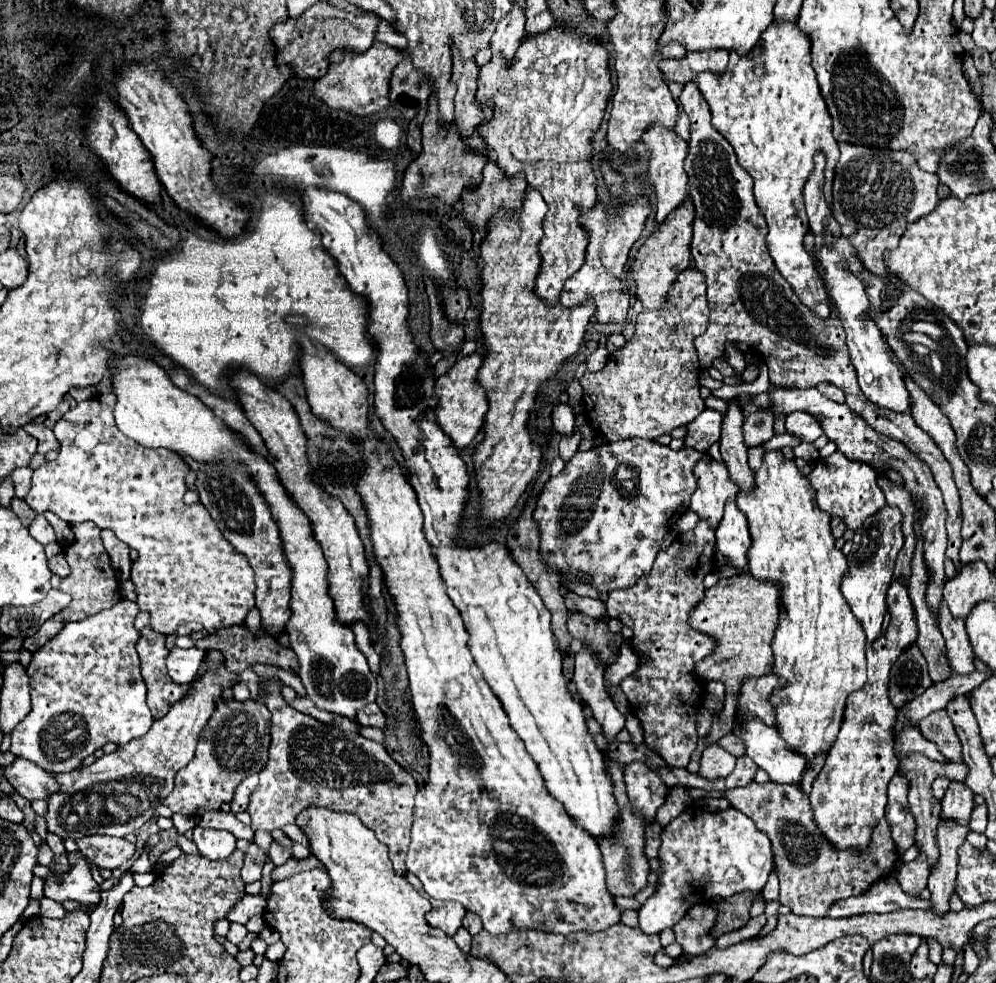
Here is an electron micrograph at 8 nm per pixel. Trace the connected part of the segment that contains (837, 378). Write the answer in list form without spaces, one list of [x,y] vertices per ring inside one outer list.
[[[687,83],[679,95],[679,103],[685,111],[685,115],[691,121],[691,141],[689,141],[689,153],[685,159],[685,173],[689,177],[689,197],[695,207],[695,221],[693,221],[693,241],[691,241],[691,255],[695,259],[695,267],[705,275],[707,273],[707,299],[711,307],[711,317],[709,317],[709,327],[699,339],[695,339],[695,349],[697,357],[703,369],[711,367],[715,357],[721,357],[725,349],[719,349],[719,345],[725,345],[727,341],[737,341],[737,343],[747,343],[755,353],[761,355],[761,359],[769,367],[769,379],[773,385],[779,387],[795,387],[795,389],[809,389],[817,387],[819,383],[827,381],[839,389],[845,391],[845,405],[851,407],[859,417],[863,417],[875,431],[881,435],[887,435],[891,439],[901,441],[909,451],[913,451],[921,461],[925,461],[935,477],[935,483],[943,491],[945,499],[945,509],[947,509],[947,557],[955,561],[955,567],[959,571],[961,561],[959,561],[959,549],[961,549],[961,507],[959,507],[959,493],[953,481],[951,465],[935,445],[935,441],[915,423],[915,419],[909,413],[895,415],[895,411],[879,411],[863,391],[859,391],[859,383],[855,379],[855,367],[851,367],[851,359],[847,355],[847,345],[845,345],[845,331],[841,327],[841,321],[837,319],[835,309],[831,307],[831,317],[827,321],[815,317],[815,315],[793,315],[793,299],[787,299],[787,291],[755,291],[755,275],[771,277],[771,255],[765,247],[765,235],[767,235],[767,223],[755,203],[753,197],[753,179],[747,171],[743,171],[737,165],[735,151],[727,143],[727,139],[715,131],[711,125],[711,113],[707,107],[707,101],[699,93],[695,83]]]

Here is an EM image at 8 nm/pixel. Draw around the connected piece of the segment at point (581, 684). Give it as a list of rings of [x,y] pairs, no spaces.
[[[581,649],[575,653],[575,683],[577,691],[585,705],[593,711],[593,717],[599,721],[603,729],[603,737],[607,743],[615,739],[615,735],[623,729],[625,717],[615,709],[611,697],[603,687],[603,667],[595,663],[595,657],[589,649]]]

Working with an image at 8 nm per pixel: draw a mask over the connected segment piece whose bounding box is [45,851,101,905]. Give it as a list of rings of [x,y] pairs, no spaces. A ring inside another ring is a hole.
[[[69,851],[67,859],[71,863],[71,869],[59,879],[47,877],[45,879],[45,897],[53,901],[67,901],[75,899],[83,905],[99,903],[101,887],[95,883],[91,875],[91,867],[87,863],[87,857],[79,851]]]

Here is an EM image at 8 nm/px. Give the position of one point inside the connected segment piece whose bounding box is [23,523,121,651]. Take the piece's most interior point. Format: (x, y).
(93, 586)

